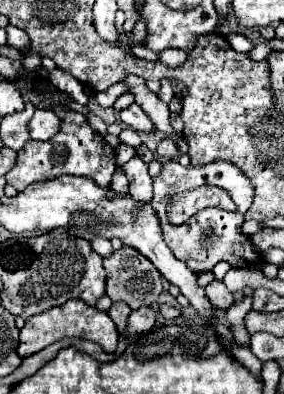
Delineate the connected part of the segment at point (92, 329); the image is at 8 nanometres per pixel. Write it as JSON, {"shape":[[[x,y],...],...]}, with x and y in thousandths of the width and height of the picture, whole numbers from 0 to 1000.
{"shape":[[[246,759],[211,779],[183,779],[141,799],[92,810],[85,830],[70,835],[70,871],[63,871],[56,891],[77,906],[99,906],[99,901],[120,901],[127,891],[141,891],[141,886],[169,881],[176,871],[211,865],[225,855],[282,855],[282,860],[331,865],[331,871],[359,876],[359,886],[380,896],[408,891],[408,871],[415,871],[408,825],[394,820],[394,810],[380,805],[373,789],[352,789],[352,784],[296,769],[289,759]]]}

